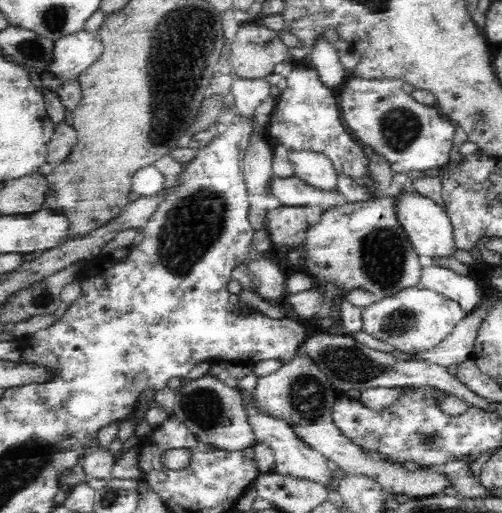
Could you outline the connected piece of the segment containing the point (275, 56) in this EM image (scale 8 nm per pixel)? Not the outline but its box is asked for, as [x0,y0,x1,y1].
[230,22,291,78]

